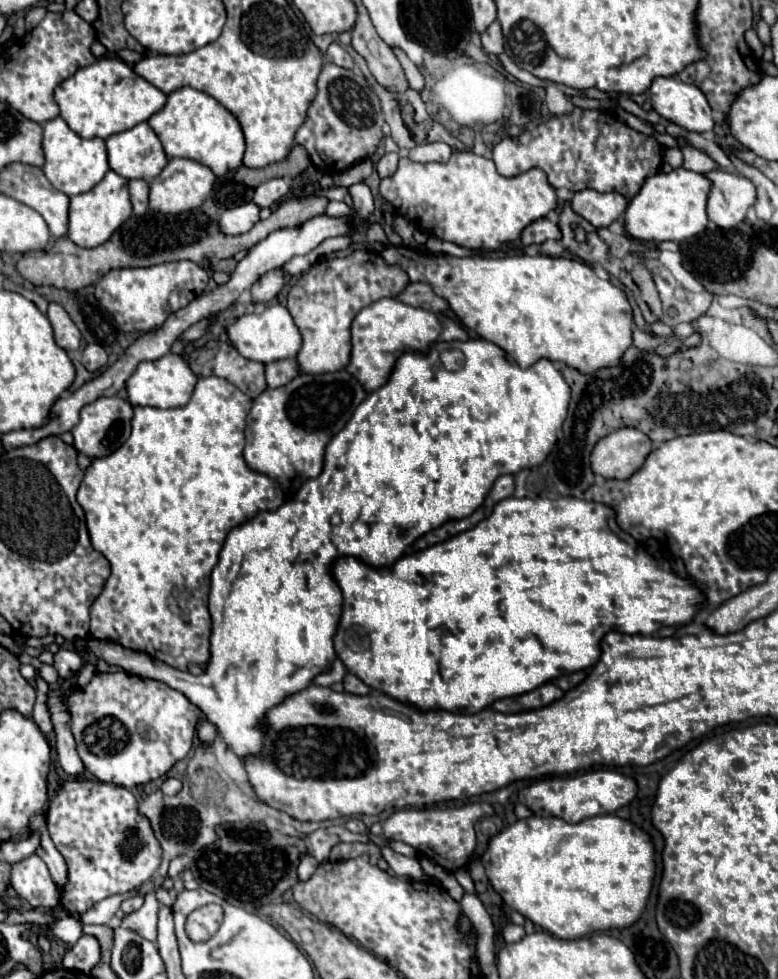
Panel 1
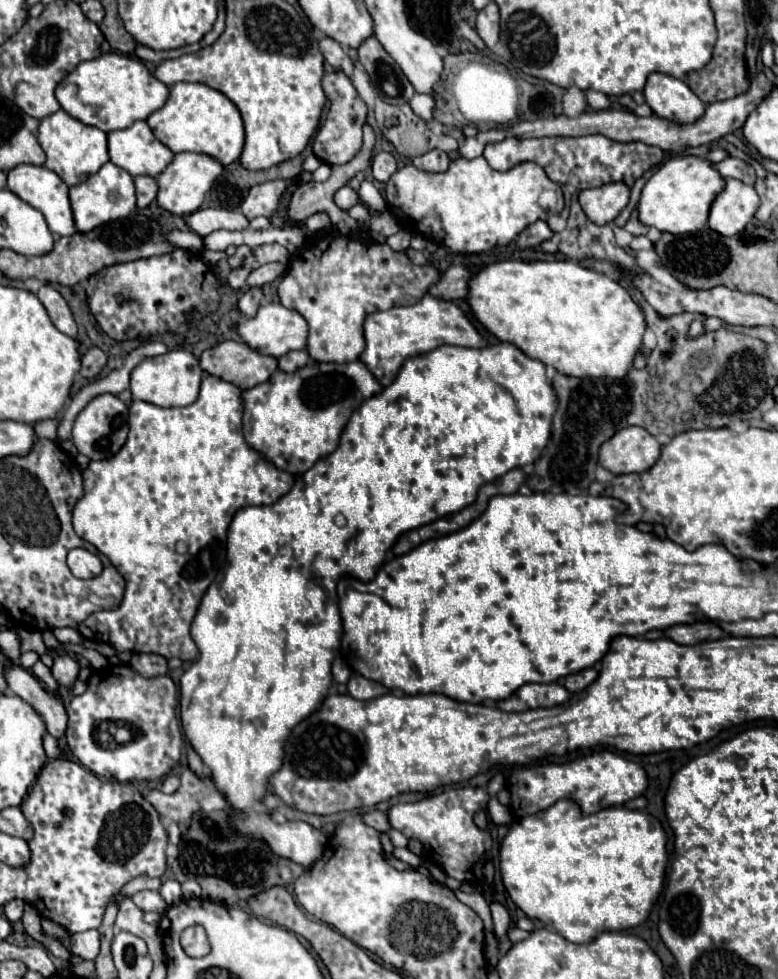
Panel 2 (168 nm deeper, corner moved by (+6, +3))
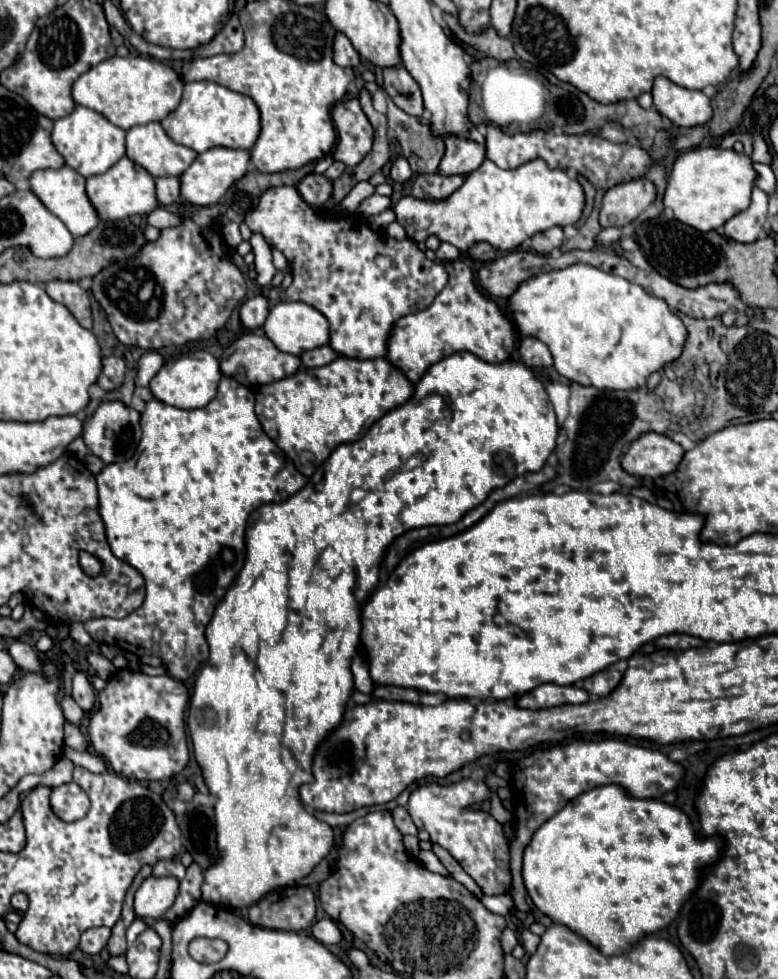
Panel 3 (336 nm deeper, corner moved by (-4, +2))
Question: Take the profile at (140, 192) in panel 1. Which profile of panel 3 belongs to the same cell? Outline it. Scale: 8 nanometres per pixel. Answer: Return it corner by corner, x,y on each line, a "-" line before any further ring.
168,176
168,178
156,178
156,194
160,206
170,206
180,200
180,178

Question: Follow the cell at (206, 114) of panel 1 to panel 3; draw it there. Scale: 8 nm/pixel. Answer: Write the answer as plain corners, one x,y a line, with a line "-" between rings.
186,82
180,106
160,124
176,144
188,146
198,154
214,146
250,150
260,134
260,110
250,96
216,82

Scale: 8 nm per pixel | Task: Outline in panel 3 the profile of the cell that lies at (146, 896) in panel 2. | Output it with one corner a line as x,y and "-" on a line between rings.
146,878
134,894
134,912
138,918
156,920
176,900
180,890
178,878

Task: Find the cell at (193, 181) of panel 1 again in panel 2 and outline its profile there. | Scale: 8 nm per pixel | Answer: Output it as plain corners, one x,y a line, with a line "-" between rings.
178,153
174,155
172,163
156,177
158,183
158,193
156,193
156,201
162,209
174,213
174,215
188,215
194,213
206,199
206,193
210,191
210,187
214,185
216,177
222,173
222,165
202,153

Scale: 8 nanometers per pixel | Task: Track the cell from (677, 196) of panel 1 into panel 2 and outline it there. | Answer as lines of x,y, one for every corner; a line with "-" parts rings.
668,157
662,163
662,167
642,187
640,201
638,201
638,219
640,219
642,225
656,227
658,231
672,233
672,235
700,231
706,225
706,221
708,221
710,203
714,201
716,193
722,187
724,187
724,179
720,177
720,173
714,167
710,167
708,159
704,159
704,157

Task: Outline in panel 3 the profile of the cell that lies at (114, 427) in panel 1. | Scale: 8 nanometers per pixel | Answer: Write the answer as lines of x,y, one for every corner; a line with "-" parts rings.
102,402
100,408
86,420
82,434
88,450
106,464
128,460
140,442
140,414
122,402

